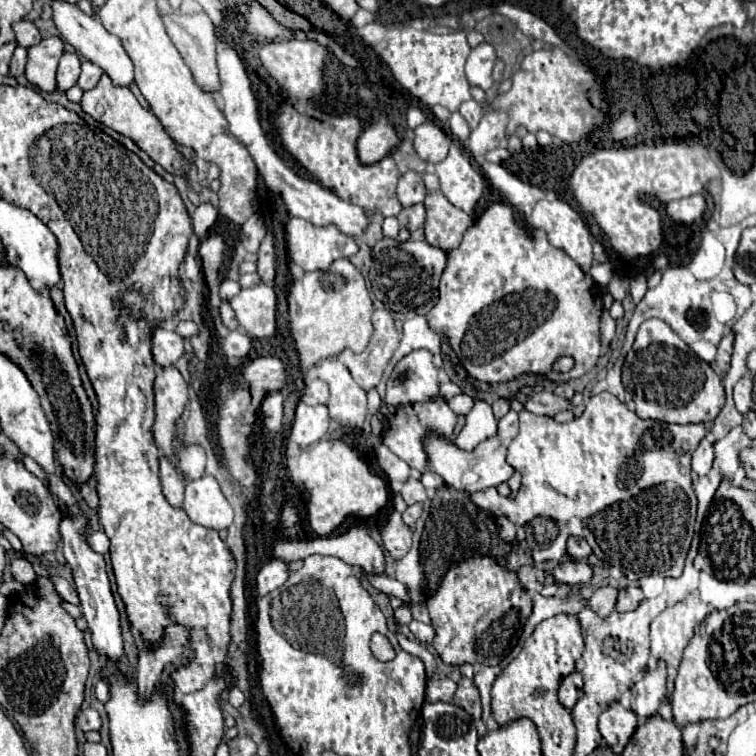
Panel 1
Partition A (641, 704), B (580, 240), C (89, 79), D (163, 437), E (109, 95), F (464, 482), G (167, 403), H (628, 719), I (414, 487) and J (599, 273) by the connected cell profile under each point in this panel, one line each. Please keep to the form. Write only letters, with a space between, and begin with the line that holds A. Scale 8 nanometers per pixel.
A
B
C
D G
E
F
H
I
J

